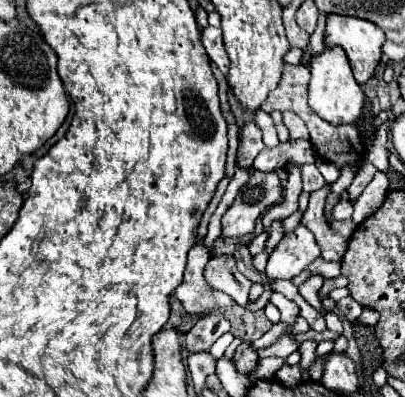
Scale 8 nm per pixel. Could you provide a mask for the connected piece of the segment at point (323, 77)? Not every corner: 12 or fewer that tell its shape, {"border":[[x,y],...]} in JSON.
{"border":[[344,49],[312,57],[308,105],[332,125],[356,121],[364,91]]}

